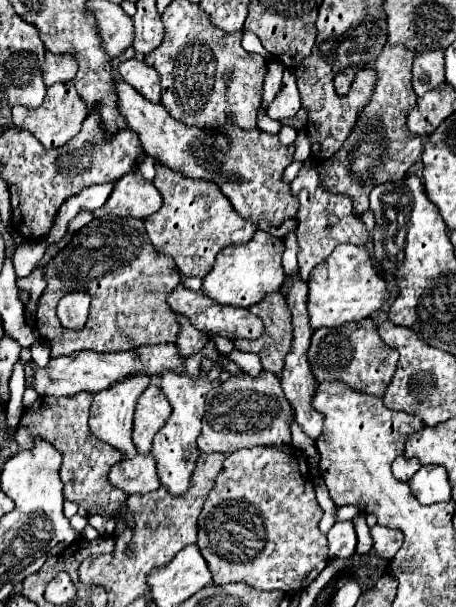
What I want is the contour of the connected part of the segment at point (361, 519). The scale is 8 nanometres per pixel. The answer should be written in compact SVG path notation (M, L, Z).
M360 512L360 514L352 520L352 524L354 524L354 530L356 530L357 535L355 552L362 555L368 554L373 547L373 540L370 538L370 528L368 528L368 524L366 524L366 516Z

